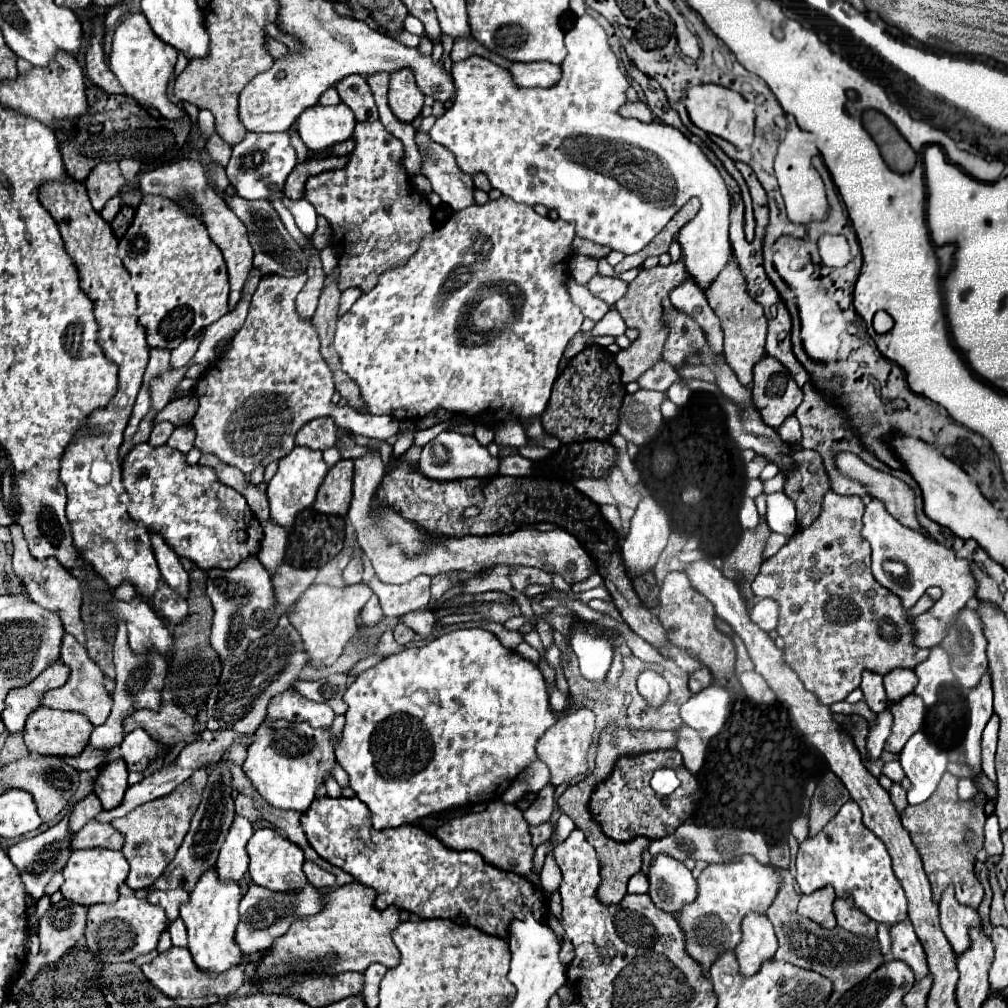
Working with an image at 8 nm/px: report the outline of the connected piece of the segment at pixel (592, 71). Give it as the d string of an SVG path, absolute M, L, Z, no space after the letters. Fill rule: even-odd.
M579 17L575 27L565 35L565 45L568 54L563 63L563 77L547 89L519 87L507 69L479 55L453 63L451 77L457 95L453 105L429 131L431 139L445 145L465 173L485 173L495 189L519 203L531 207L545 205L549 211L555 209L563 221L575 221L581 239L621 251L623 255L641 251L687 199L699 197L701 211L681 228L677 241L687 271L695 277L697 285L705 289L731 257L731 199L719 171L703 151L675 127L639 123L619 115L619 109L627 101L625 93L629 83L619 69L619 59L607 43L605 29L593 17Z

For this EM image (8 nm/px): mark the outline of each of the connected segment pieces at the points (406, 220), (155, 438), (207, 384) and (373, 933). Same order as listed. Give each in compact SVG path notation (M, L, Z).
M381 121L375 123L357 123L353 129L355 149L349 155L349 161L341 169L323 171L307 179L305 185L305 199L323 215L333 229L333 247L339 255L339 289L345 291L347 287L359 287L363 291L371 291L377 285L379 273L407 263L415 245L427 235L433 233L431 223L431 205L425 196L417 193L409 185L409 175L403 167L403 145L395 139Z
M169 421L153 425L153 431L151 431L151 435L149 435L149 443L151 443L153 447L155 447L155 445L163 445L163 443L169 439L169 435L171 435L173 429L175 429L175 425L169 423Z
M265 275L259 281L257 291L253 293L249 315L245 325L237 331L237 335L231 339L229 349L213 361L199 383L195 385L193 393L199 401L197 413L191 421L191 427L195 429L195 447L201 453L215 453L223 463L239 467L243 473L251 473L259 463L269 465L275 459L281 459L287 455L295 445L293 439L297 431L317 417L333 417L335 423L353 435L365 435L371 439L387 441L397 433L397 419L387 415L371 415L371 413L357 413L353 407L337 407L331 403L331 395L335 393L333 387L333 373L323 361L319 353L319 335L311 319L299 317L295 309L295 297L305 285L307 275L295 275L295 277L283 277L283 275Z
M357 881L345 883L325 895L323 909L317 915L295 919L289 931L275 941L271 949L263 953L263 957L249 969L249 983L255 987L253 993L271 995L271 993L289 993L289 989L295 983L301 983L305 977L317 977L317 975L337 975L343 971L359 971L363 973L371 963L383 963L385 967L397 967L399 965L399 949L395 947L391 939L393 927L401 921L397 907L387 907L383 911L375 909L373 905L375 891L363 887Z

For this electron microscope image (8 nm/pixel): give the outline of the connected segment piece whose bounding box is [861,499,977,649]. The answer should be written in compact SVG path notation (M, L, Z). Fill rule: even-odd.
M871 499L865 505L861 537L865 541L869 541L871 551L873 551L873 577L881 585L885 585L893 593L897 593L903 599L903 607L915 605L927 587L931 587L931 585L941 587L943 597L937 601L937 613L927 613L927 615L919 615L913 619L915 629L917 629L915 645L927 647L927 649L939 645L939 641L945 637L949 621L955 617L955 613L959 609L963 609L975 597L977 581L973 579L973 573L971 573L967 561L965 559L959 561L955 557L955 551L939 545L935 539L901 525L895 517L891 517L887 513L887 509L883 507L883 503L879 499ZM889 563L903 563L905 575L899 577L897 569L895 571L887 569Z

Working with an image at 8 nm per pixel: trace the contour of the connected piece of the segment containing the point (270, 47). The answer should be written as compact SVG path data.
M267 37L267 50L271 53L274 59L283 57L288 48L283 43L273 39L272 37Z

